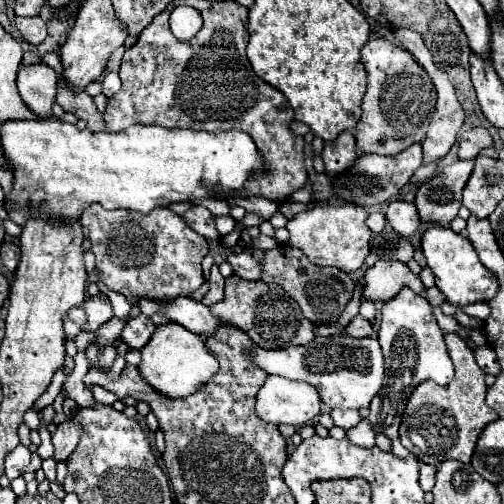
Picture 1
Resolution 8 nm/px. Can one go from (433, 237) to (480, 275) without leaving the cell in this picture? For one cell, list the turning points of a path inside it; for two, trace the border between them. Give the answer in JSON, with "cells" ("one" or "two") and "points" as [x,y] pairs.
{"cells":"one","points":[[442,249],[446,265],[473,274]]}

